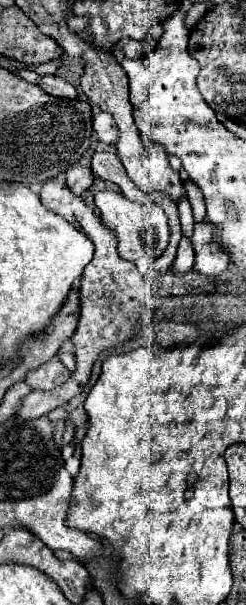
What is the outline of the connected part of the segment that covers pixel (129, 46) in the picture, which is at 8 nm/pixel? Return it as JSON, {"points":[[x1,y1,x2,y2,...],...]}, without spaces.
{"points":[[129,40,127,44,125,44,125,56,127,58,139,58,139,56,143,56,149,48,153,48,155,46,155,40,141,40,141,42,137,42,137,40]]}

